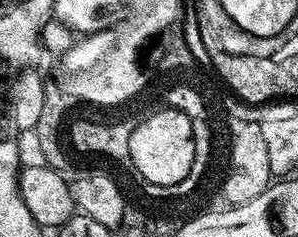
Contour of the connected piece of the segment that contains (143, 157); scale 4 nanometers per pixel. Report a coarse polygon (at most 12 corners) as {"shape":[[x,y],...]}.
{"shape":[[181,111],[136,121],[129,156],[151,188],[188,180],[196,130]]}

